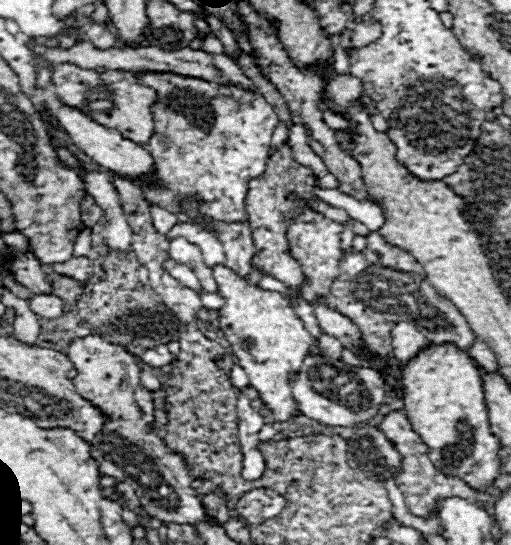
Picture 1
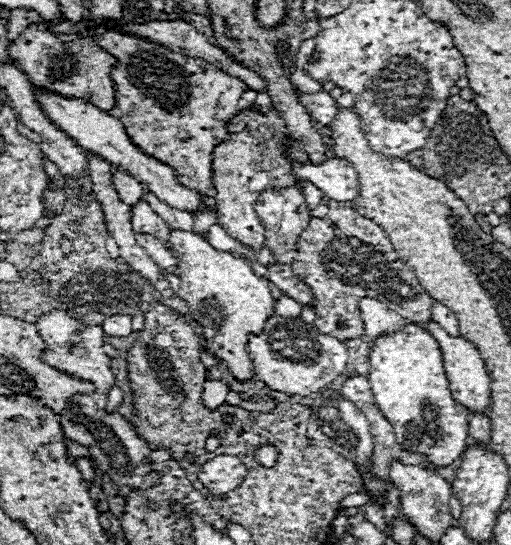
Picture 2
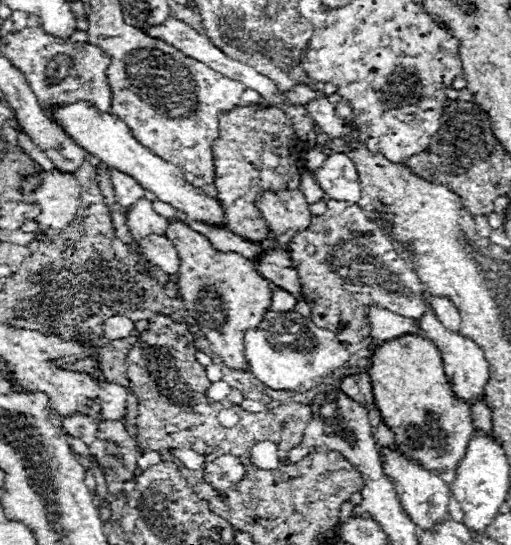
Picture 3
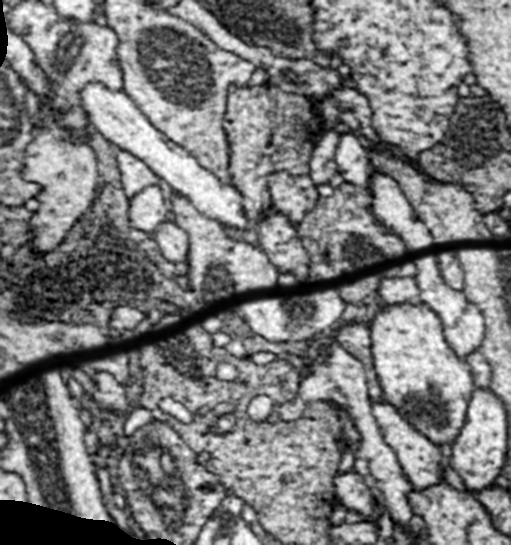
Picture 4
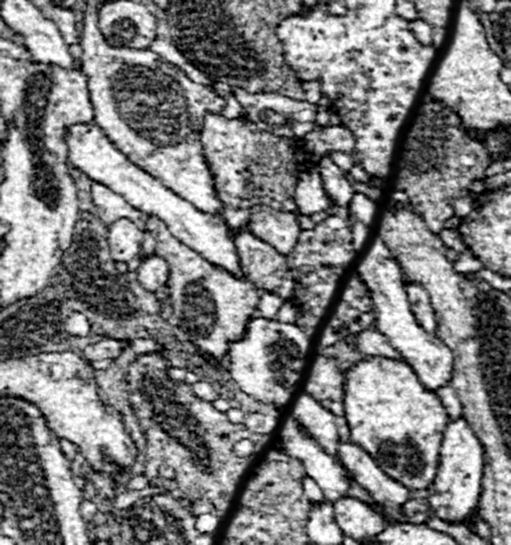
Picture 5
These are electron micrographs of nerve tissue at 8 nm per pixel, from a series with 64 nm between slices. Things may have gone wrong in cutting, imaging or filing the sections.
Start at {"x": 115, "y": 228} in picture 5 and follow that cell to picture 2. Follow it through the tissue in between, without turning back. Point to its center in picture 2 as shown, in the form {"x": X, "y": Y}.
{"x": 146, "y": 221}

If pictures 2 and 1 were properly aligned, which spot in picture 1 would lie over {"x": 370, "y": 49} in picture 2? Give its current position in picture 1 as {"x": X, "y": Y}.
{"x": 404, "y": 78}

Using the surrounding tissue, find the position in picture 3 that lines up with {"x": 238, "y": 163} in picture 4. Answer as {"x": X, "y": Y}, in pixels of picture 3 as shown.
{"x": 227, "y": 178}

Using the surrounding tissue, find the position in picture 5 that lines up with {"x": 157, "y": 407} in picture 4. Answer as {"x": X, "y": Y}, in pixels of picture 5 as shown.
{"x": 155, "y": 473}

